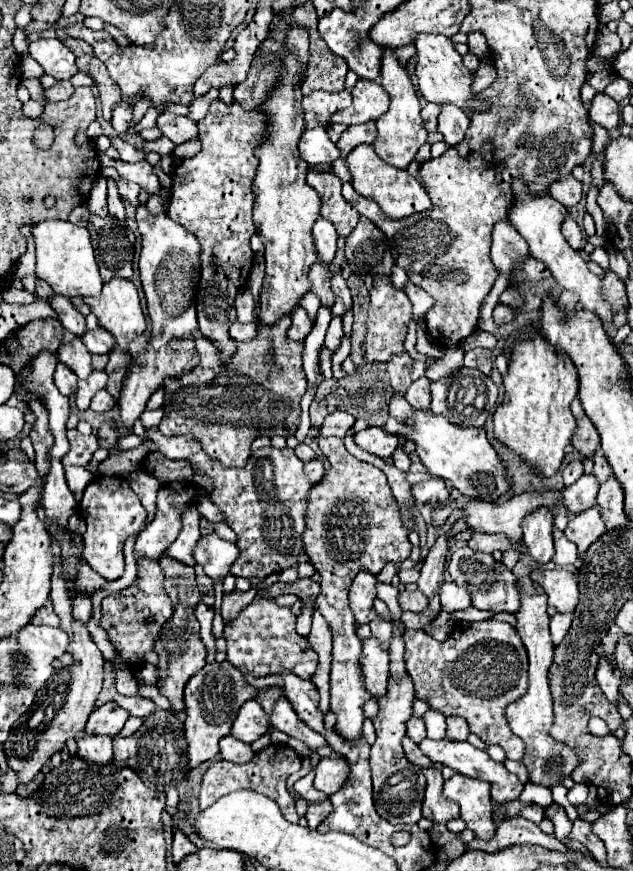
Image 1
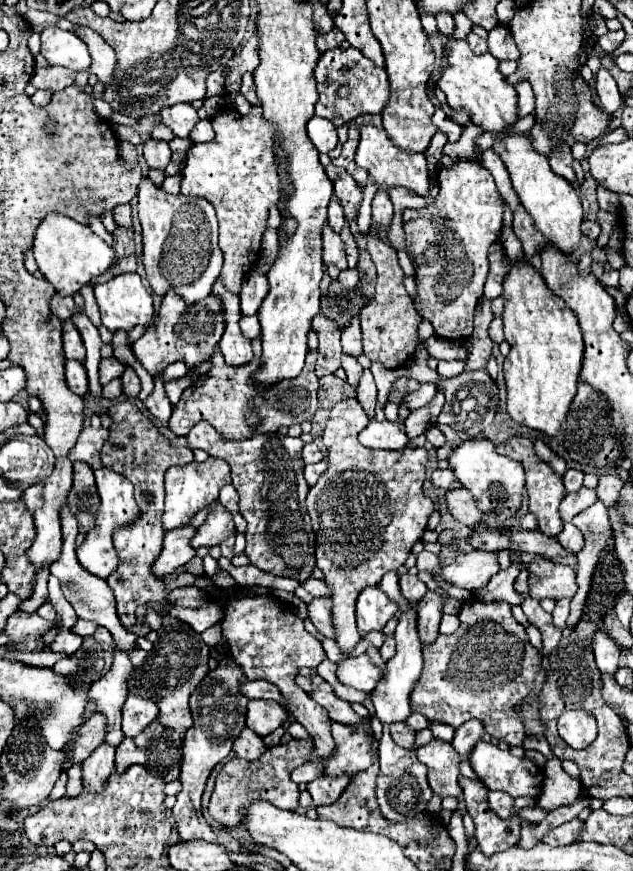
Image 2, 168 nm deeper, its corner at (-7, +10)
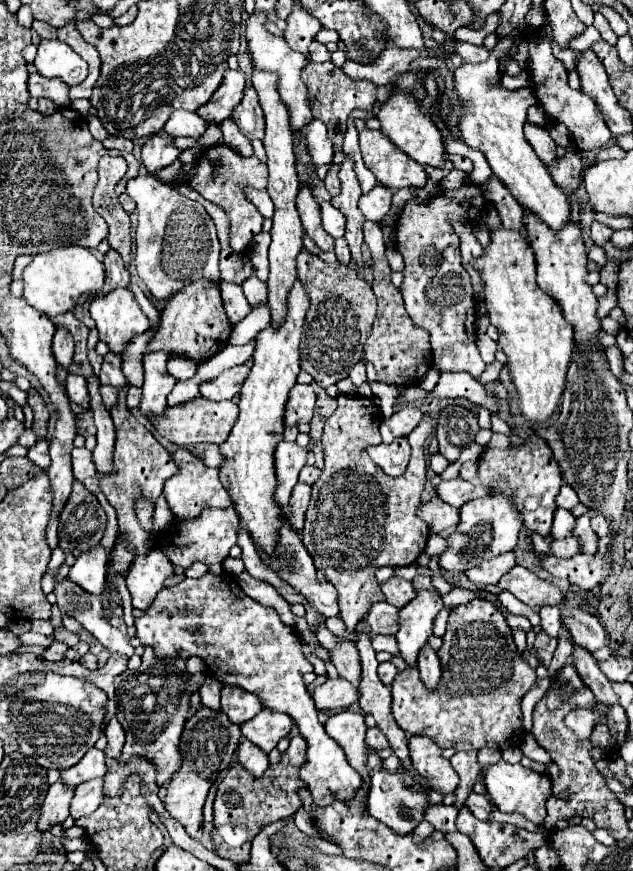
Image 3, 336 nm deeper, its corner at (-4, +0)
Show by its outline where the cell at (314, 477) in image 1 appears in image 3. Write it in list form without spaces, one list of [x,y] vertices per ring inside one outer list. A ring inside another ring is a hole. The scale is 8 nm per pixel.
[[[297,482],[297,486],[293,488],[293,494],[291,494],[291,506],[289,506],[287,518],[291,520],[291,526],[299,532],[303,528],[303,518],[307,512],[309,498],[311,498],[311,486],[305,482]]]

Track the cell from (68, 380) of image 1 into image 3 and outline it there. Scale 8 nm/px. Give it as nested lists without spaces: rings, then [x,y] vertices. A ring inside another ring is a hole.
[[[69,374],[65,380],[65,390],[71,402],[79,404],[81,408],[89,408],[89,394],[87,394],[87,382],[79,374]]]

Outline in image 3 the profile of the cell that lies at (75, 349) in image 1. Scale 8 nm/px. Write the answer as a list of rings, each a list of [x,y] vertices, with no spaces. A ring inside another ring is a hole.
[[[57,328],[55,338],[53,338],[53,354],[59,366],[69,368],[71,360],[73,360],[73,338],[65,328]]]

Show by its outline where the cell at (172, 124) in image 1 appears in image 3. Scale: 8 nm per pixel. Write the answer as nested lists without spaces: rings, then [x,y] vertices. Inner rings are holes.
[[[175,110],[173,116],[167,120],[167,124],[163,126],[163,130],[171,136],[189,136],[189,138],[199,138],[207,128],[207,122],[197,116],[195,112],[187,112],[187,110]]]

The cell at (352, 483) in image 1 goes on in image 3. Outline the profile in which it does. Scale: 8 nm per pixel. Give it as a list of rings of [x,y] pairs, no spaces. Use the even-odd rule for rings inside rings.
[[[345,394],[337,396],[339,406],[333,412],[331,418],[325,420],[323,428],[323,454],[325,454],[325,466],[321,470],[319,480],[313,484],[313,494],[311,502],[305,514],[305,526],[303,526],[303,544],[307,552],[311,554],[315,568],[323,570],[327,580],[337,588],[339,592],[339,616],[345,622],[349,632],[355,632],[355,626],[363,620],[371,604],[383,602],[385,596],[375,580],[375,570],[381,566],[409,566],[413,564],[419,554],[423,552],[427,538],[429,538],[429,528],[427,524],[417,516],[417,510],[421,506],[421,492],[427,482],[427,462],[423,454],[423,444],[429,438],[429,434],[435,428],[433,416],[423,414],[419,426],[407,436],[411,444],[411,460],[403,476],[393,478],[387,476],[375,462],[367,456],[365,446],[382,443],[380,434],[380,424],[383,416],[378,406],[375,406],[369,398],[347,398]]]

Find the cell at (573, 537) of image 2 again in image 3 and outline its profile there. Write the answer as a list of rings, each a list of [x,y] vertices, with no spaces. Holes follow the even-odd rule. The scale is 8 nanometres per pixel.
[[[567,536],[563,540],[551,540],[551,554],[557,558],[571,558],[579,554],[579,542],[573,536]]]

